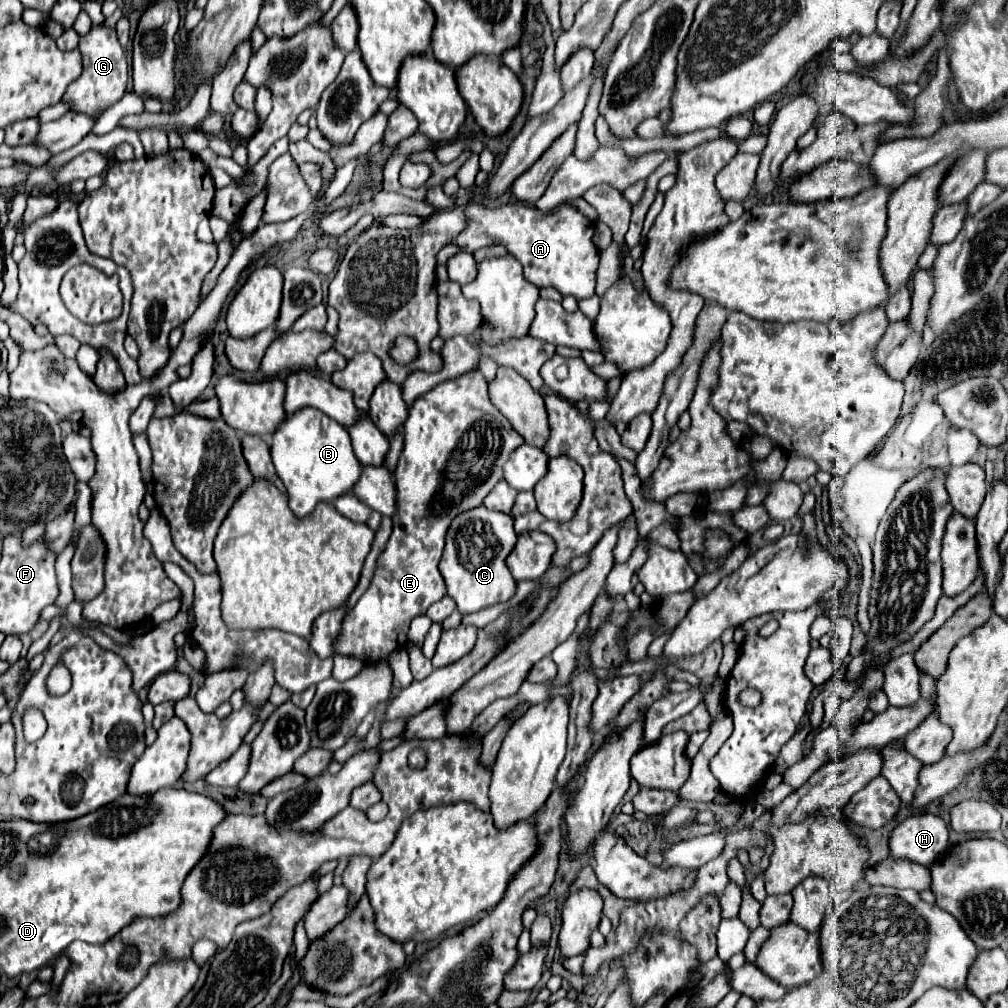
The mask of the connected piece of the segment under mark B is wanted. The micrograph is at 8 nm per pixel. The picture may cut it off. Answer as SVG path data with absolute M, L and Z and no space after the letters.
M301 408L299 412L285 416L271 436L271 460L277 476L285 484L289 506L297 518L309 514L319 500L331 502L333 498L351 492L361 476L361 464L353 454L347 430L315 408Z

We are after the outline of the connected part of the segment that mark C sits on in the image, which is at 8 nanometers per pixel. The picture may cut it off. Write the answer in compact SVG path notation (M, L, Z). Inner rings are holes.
M477 506L451 520L439 572L445 578L447 594L455 600L461 614L471 614L485 606L507 602L515 594L515 580L505 566L505 558L513 550L515 540L517 534L513 530L513 518L505 512L491 512L485 506Z

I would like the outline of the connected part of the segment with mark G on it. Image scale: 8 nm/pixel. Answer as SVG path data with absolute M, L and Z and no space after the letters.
M91 26L91 30L81 36L79 50L83 54L83 74L67 88L63 100L73 100L73 108L87 114L101 114L105 108L123 98L127 86L127 58L117 42L115 28Z

